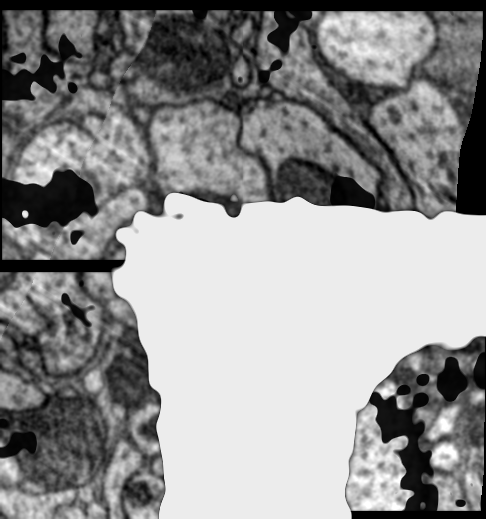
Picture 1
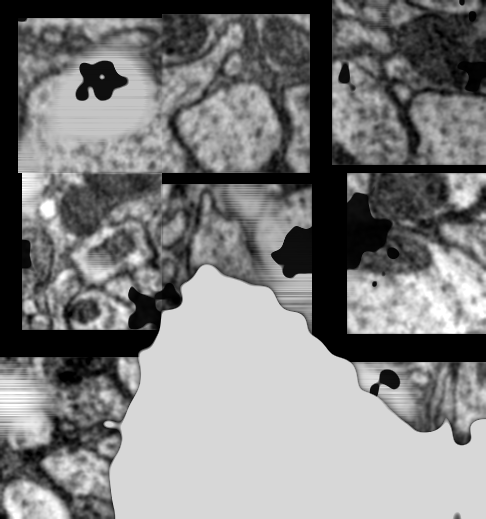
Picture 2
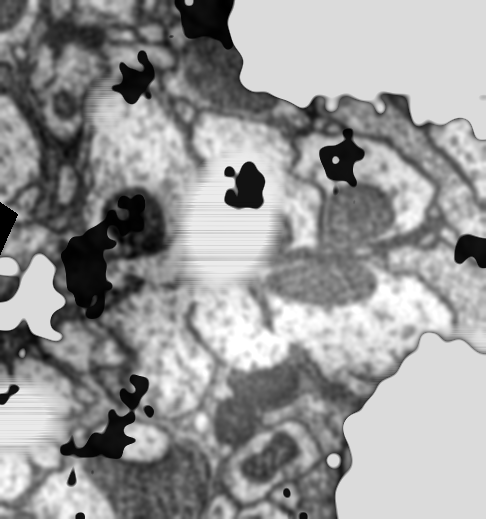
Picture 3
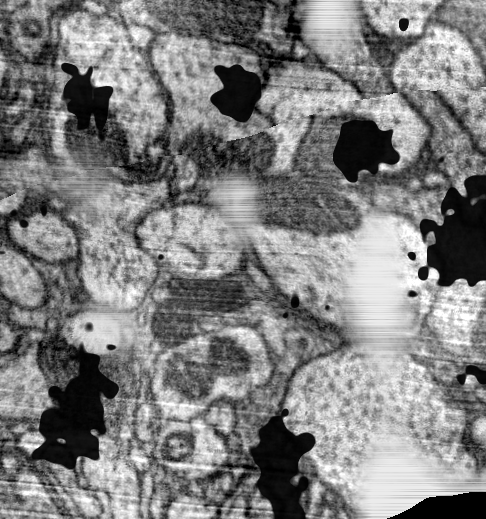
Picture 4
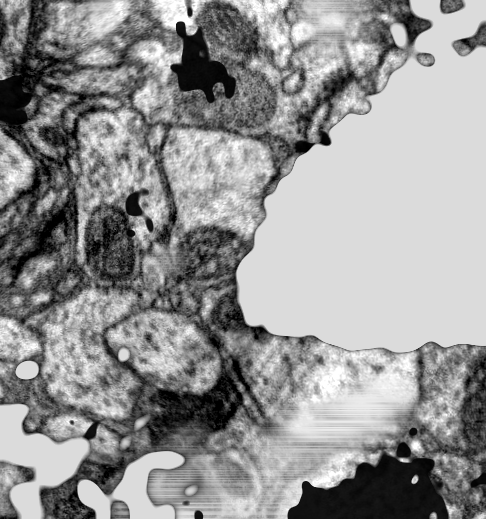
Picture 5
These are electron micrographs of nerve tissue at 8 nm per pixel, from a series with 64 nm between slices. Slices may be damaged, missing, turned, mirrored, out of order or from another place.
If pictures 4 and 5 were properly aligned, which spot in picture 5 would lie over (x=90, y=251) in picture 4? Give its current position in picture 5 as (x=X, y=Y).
(x=57, y=352)

